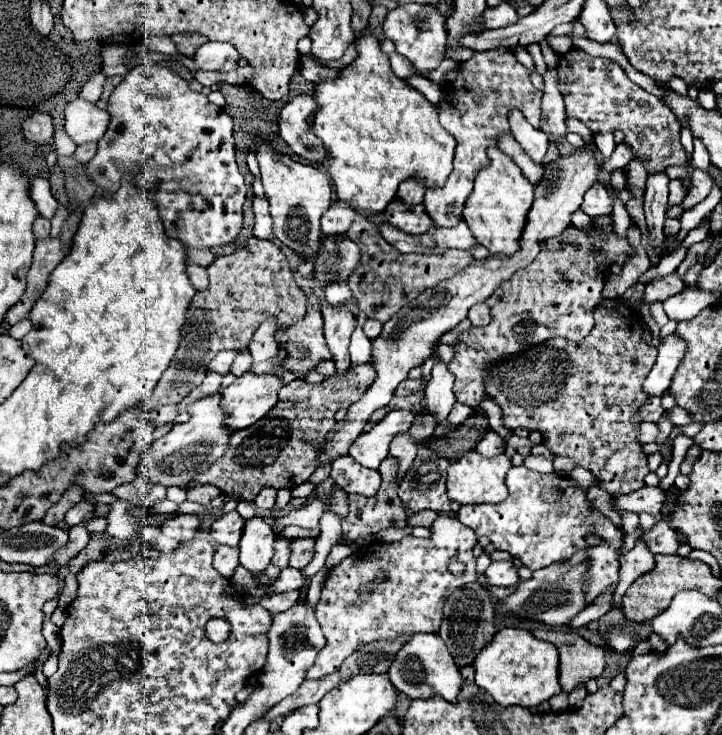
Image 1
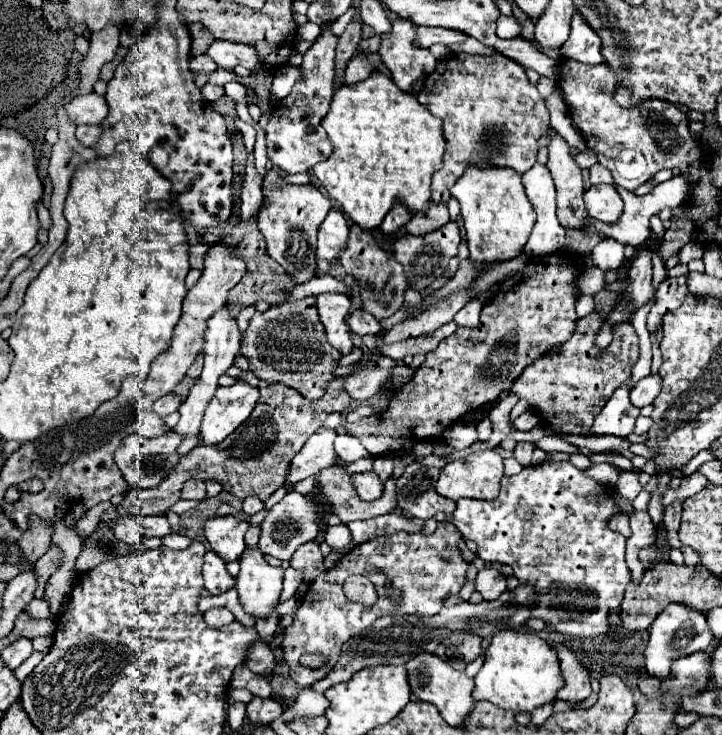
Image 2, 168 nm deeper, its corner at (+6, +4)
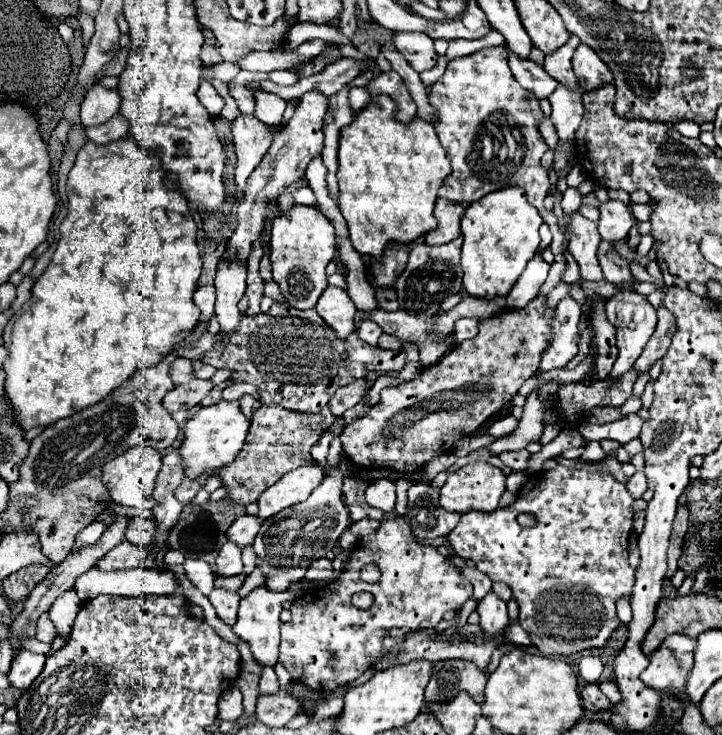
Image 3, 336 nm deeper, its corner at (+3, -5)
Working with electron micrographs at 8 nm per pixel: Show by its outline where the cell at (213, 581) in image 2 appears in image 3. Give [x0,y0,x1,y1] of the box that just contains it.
[209,587,239,625]

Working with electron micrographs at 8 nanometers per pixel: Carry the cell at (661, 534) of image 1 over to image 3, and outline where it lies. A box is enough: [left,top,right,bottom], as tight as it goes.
[617,595,633,624]

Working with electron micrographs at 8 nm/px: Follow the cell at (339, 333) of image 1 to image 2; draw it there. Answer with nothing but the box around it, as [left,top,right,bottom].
[316,292,352,354]

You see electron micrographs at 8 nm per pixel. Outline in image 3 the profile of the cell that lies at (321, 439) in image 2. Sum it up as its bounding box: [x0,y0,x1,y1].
[257,461,327,519]

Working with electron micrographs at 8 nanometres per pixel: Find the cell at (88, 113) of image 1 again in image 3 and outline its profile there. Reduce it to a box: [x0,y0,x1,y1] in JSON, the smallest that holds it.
[81,85,119,125]

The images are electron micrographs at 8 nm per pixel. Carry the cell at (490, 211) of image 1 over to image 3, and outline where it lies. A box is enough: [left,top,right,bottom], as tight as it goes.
[461,187,543,297]

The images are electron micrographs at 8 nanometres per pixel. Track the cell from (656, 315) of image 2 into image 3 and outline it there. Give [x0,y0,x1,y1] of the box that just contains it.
[635,307,675,373]

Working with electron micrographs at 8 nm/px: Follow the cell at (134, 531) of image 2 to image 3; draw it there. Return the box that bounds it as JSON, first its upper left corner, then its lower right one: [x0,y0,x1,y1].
[97,541,145,571]

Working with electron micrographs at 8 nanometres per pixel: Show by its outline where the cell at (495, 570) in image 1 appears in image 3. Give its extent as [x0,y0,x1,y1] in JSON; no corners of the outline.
[477,591,509,637]

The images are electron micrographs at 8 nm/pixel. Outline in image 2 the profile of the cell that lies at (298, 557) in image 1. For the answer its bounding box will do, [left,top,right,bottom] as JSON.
[290,542,324,578]

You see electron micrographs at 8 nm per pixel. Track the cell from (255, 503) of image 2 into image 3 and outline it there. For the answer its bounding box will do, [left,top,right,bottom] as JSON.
[227,515,263,547]

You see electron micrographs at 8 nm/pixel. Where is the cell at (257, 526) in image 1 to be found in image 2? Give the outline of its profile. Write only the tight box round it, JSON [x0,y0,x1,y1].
[236,548,284,618]

